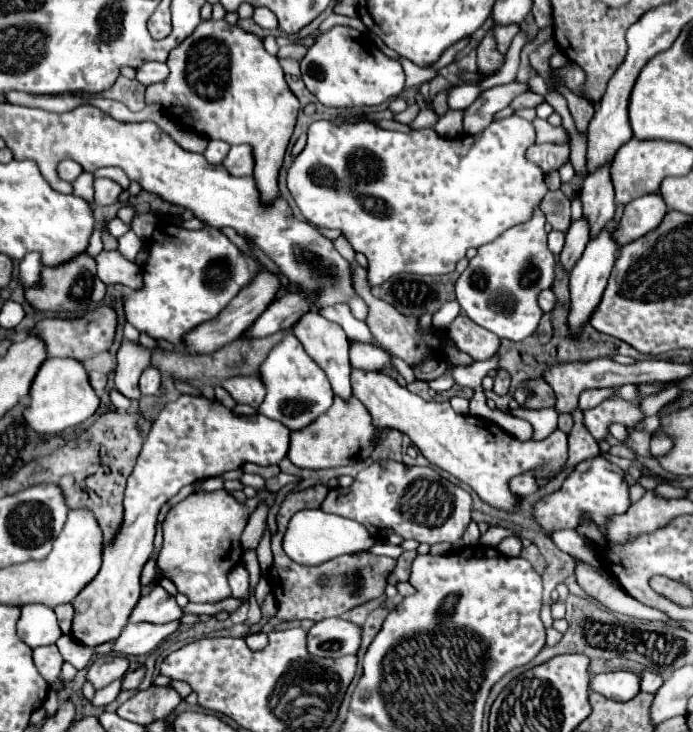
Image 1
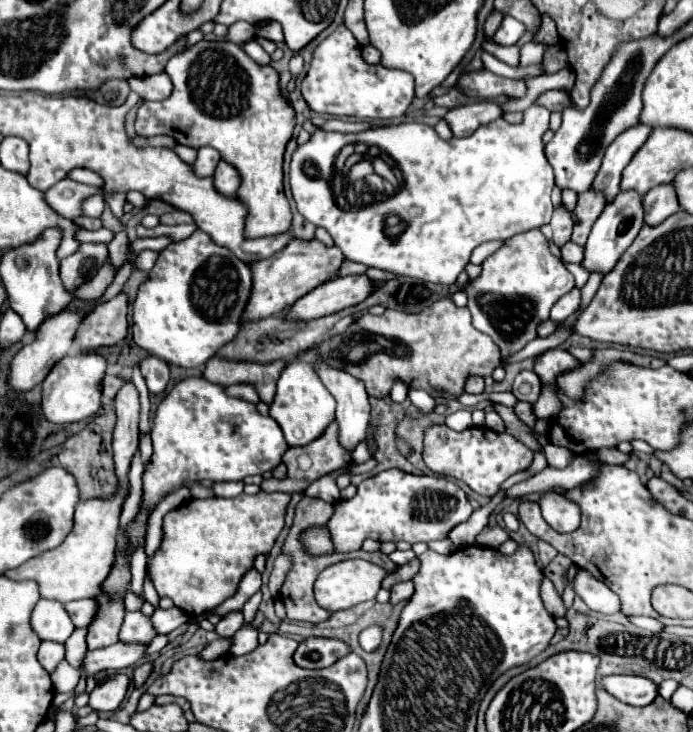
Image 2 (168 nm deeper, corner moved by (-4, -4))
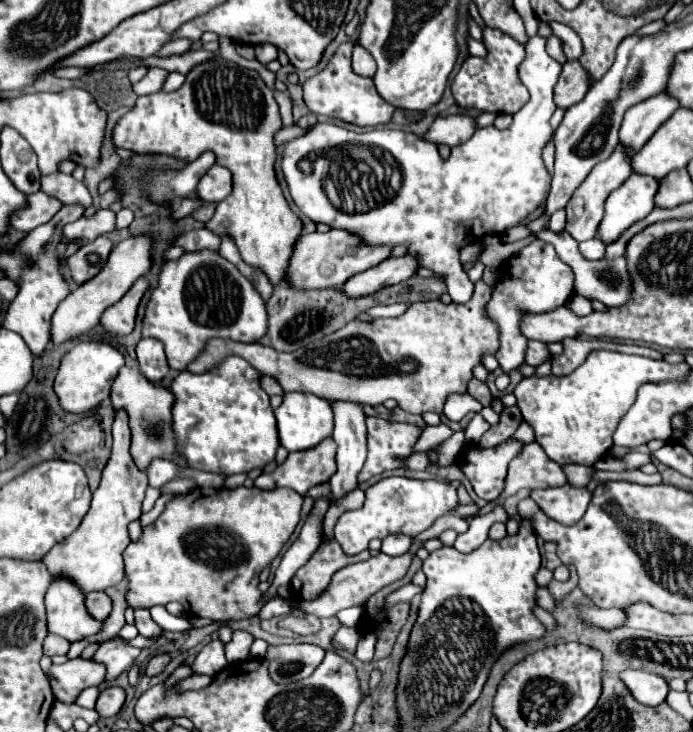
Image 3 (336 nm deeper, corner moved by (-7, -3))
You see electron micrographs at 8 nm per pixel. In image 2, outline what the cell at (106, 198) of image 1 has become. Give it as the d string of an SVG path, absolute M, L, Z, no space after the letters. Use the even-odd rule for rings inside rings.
M94 195L94 197L86 199L86 203L84 203L82 209L84 209L84 213L88 217L100 217L102 211L104 211L104 205L106 205L106 199L102 195Z

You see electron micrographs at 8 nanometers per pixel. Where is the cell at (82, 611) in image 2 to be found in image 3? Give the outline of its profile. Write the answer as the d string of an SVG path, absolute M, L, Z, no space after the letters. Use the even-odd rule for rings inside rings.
M89 592L85 596L85 606L89 608L89 614L97 620L105 620L111 612L111 598L105 592Z

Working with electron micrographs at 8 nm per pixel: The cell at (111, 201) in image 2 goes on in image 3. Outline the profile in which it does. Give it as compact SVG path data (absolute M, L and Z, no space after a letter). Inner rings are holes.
M99 210L93 216L81 216L77 222L65 224L63 234L67 238L87 238L95 240L101 234L115 230L115 214L111 210Z

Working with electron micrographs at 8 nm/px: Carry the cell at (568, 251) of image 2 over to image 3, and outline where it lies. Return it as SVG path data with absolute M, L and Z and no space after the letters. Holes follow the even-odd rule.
M597 236L593 240L581 242L579 250L587 260L599 260L605 256L605 244L601 244L601 240L597 240Z

